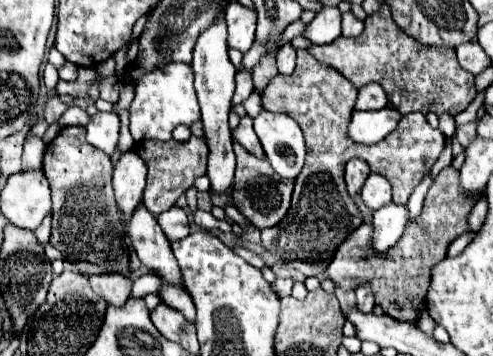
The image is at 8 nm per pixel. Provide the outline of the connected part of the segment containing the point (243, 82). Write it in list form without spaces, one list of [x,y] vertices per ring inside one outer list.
[[[238,70],[238,74],[236,74],[236,92],[234,92],[232,102],[234,104],[244,102],[252,92],[254,92],[254,86],[250,82],[250,70]]]

